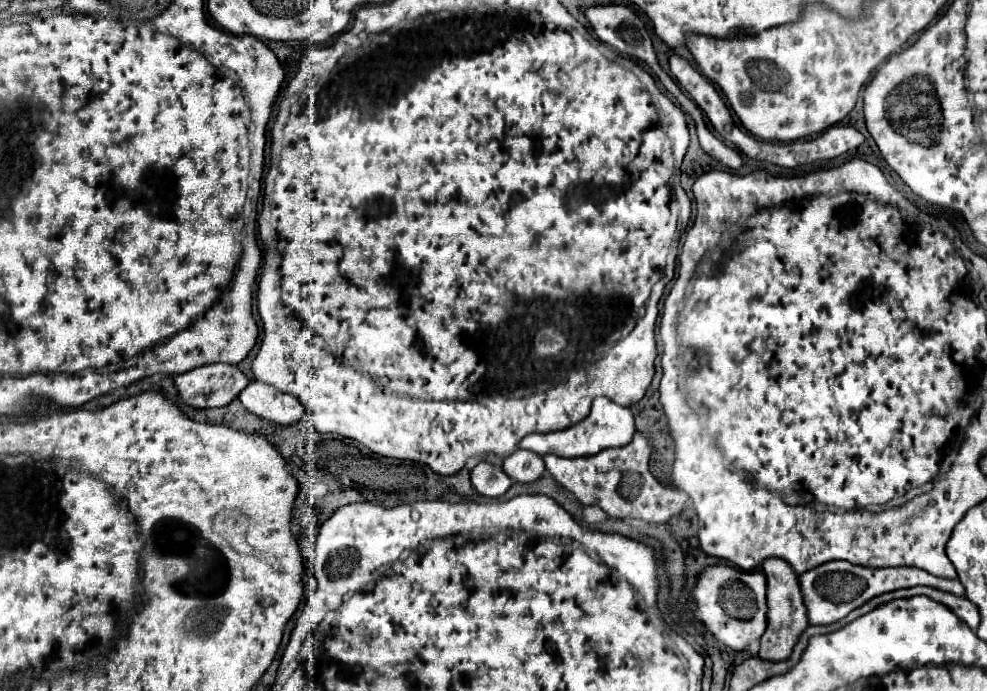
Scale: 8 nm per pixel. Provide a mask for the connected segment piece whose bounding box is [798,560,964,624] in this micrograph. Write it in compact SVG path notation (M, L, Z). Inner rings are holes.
M832 560L828 564L820 564L802 576L798 576L800 588L804 594L804 604L808 608L808 620L810 624L832 624L842 620L846 614L850 614L854 608L866 604L874 596L894 592L900 588L912 588L912 586L932 586L936 590L944 590L950 594L960 594L964 596L964 586L962 582L948 580L948 578L938 578L932 576L926 570L912 568L912 566L900 566L900 568L866 568L866 566L856 566L846 560Z

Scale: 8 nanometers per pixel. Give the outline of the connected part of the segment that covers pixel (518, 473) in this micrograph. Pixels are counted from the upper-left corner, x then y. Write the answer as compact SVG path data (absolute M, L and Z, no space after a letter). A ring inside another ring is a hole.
M516 450L514 454L510 454L504 460L502 468L512 480L518 480L522 484L536 482L538 478L542 478L542 474L546 470L542 456L528 452L528 450Z

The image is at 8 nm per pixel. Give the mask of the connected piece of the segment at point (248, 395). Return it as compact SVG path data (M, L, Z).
M252 380L238 394L238 400L252 414L276 424L296 424L304 414L304 406L294 394L280 392L274 386L258 380Z

